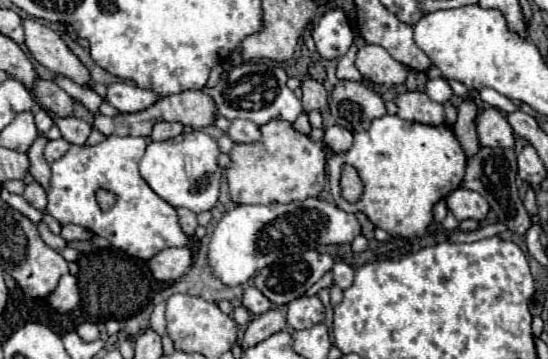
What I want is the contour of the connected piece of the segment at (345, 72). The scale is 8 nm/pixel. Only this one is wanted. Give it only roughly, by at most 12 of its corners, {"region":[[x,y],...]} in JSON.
{"region":[[356,44],[338,60],[336,76],[364,81],[354,64]]}

